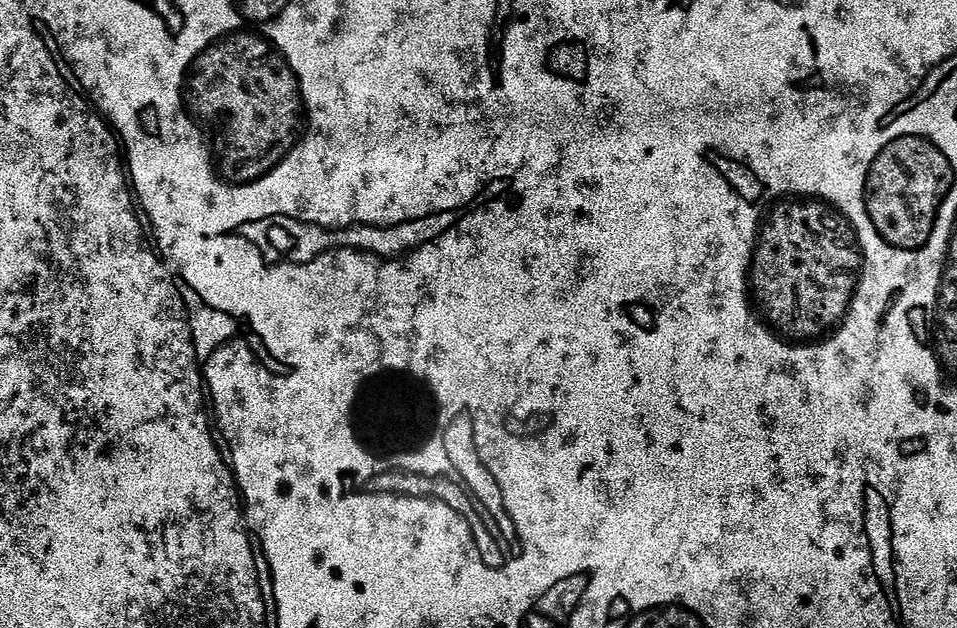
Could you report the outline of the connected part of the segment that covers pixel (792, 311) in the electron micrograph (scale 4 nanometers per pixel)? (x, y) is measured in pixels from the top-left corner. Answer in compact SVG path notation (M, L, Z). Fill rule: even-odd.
M780 192L780 196L772 196L764 208L760 208L760 216L756 216L756 228L752 228L752 248L748 248L748 268L744 268L744 300L748 300L748 316L756 320L756 328L764 328L776 344L784 344L784 348L820 348L820 344L828 344L828 340L836 340L840 332L844 332L844 324L848 324L848 316L852 316L852 308L856 308L856 296L860 296L860 288L864 288L864 276L868 276L868 248L864 248L864 240L860 240L860 228L856 228L856 220L836 204L836 200L828 200L828 196L816 196L816 192Z

